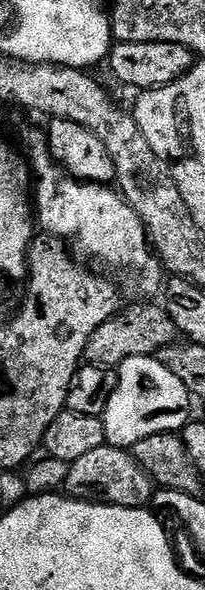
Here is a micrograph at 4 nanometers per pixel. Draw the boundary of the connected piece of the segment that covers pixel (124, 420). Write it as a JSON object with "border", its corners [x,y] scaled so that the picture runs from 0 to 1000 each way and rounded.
{"border":[[[737,602],[639,605],[566,624],[571,651],[541,680],[522,680],[512,712],[512,747],[537,758],[595,756],[605,749],[644,754],[776,734],[829,734],[844,724],[844,688],[863,683],[863,663],[834,625],[815,625]]]}

